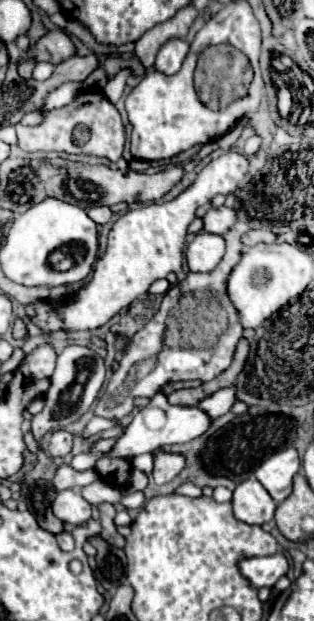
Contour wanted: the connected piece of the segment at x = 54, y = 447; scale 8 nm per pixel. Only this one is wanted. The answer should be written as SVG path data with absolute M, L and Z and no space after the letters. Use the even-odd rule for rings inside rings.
M56 430L50 436L48 442L48 454L50 456L66 456L72 450L72 434L66 430Z

